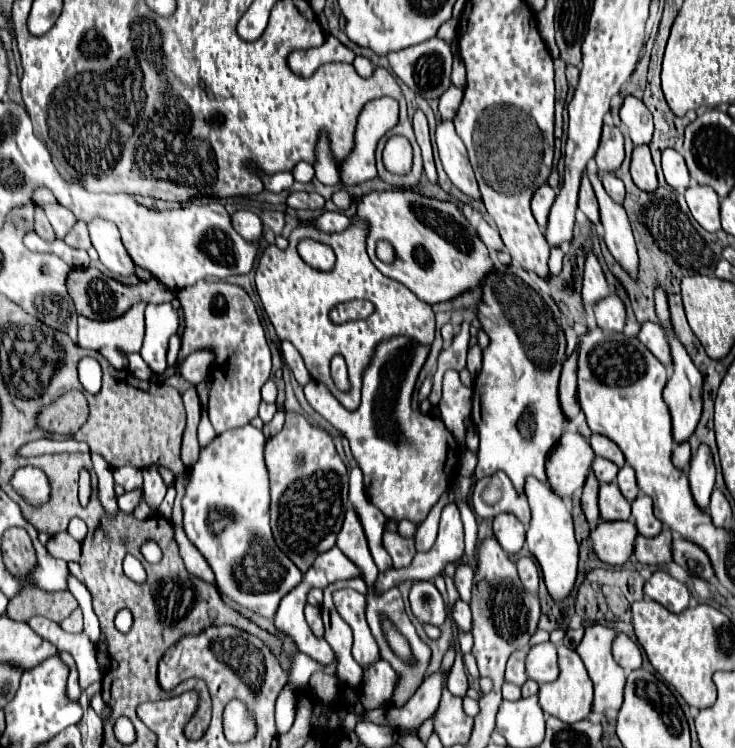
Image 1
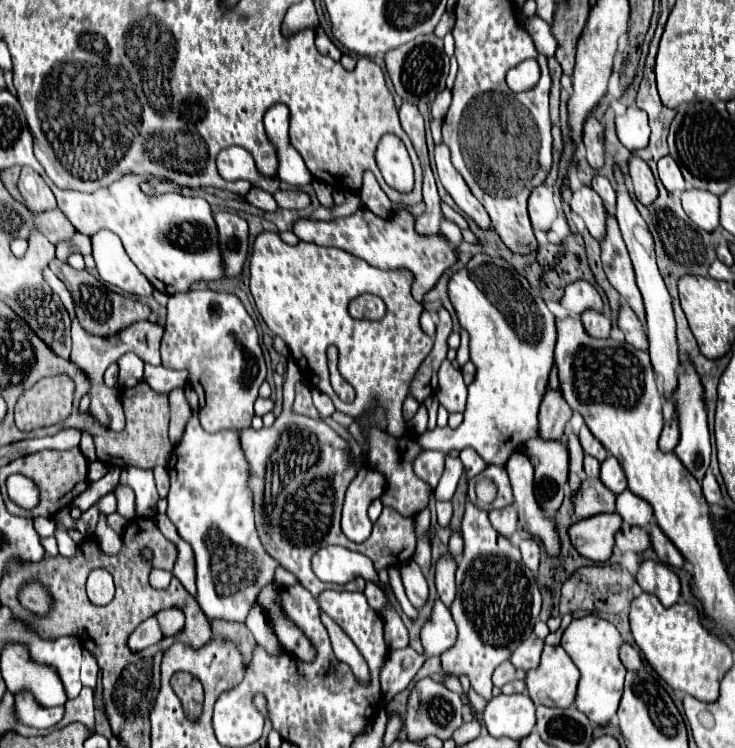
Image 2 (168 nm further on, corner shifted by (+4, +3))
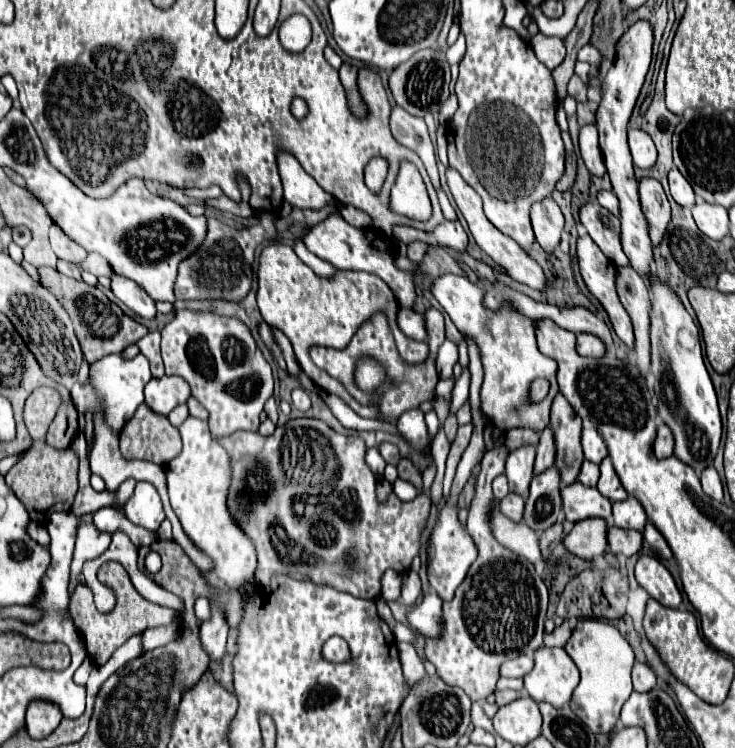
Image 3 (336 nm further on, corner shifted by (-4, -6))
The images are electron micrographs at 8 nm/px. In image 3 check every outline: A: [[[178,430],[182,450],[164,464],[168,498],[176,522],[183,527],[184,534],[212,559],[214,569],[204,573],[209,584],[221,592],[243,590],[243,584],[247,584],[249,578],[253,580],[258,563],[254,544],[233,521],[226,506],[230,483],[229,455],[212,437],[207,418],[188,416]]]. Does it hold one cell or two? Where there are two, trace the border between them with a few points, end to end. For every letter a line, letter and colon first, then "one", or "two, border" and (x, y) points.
A: one

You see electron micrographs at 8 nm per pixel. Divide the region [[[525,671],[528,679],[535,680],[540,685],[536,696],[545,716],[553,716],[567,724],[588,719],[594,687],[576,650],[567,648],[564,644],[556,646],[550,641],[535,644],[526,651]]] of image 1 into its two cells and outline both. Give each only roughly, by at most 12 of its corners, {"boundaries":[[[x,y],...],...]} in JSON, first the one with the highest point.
{"boundaries":[[[544,641],[526,651],[528,679],[557,680],[556,645]],[[557,647],[559,677],[539,686],[545,716],[588,719],[594,687],[577,651]]]}

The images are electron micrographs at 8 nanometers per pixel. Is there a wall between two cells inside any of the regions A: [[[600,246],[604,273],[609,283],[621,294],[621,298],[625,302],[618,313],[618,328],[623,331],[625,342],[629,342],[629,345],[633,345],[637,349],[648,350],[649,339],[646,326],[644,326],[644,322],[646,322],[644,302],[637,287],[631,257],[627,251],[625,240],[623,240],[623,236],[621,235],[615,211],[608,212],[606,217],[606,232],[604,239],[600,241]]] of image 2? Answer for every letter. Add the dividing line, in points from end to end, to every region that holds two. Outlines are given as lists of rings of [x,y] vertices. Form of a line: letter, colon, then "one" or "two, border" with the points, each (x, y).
A: two, border (625, 303), (633, 312), (643, 322)

